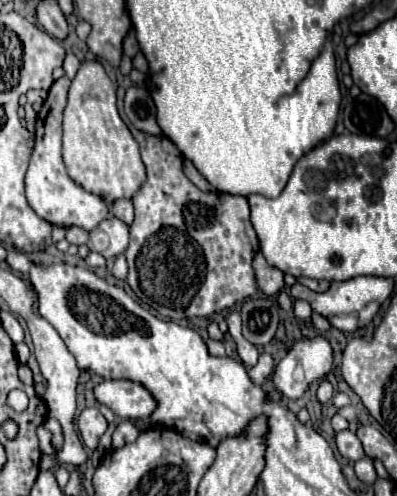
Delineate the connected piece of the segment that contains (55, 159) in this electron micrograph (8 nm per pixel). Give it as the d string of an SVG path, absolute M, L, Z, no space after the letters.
M66 76L56 80L48 92L48 98L46 98L42 110L38 112L36 144L34 144L30 166L26 172L26 198L28 198L28 204L32 206L32 210L42 220L50 222L52 226L62 226L62 228L78 226L78 228L84 228L90 232L90 230L94 230L94 226L98 226L102 220L108 218L108 206L96 194L82 190L82 186L78 186L66 174L66 166L62 160L62 110L66 106L68 86L70 86L70 80Z

